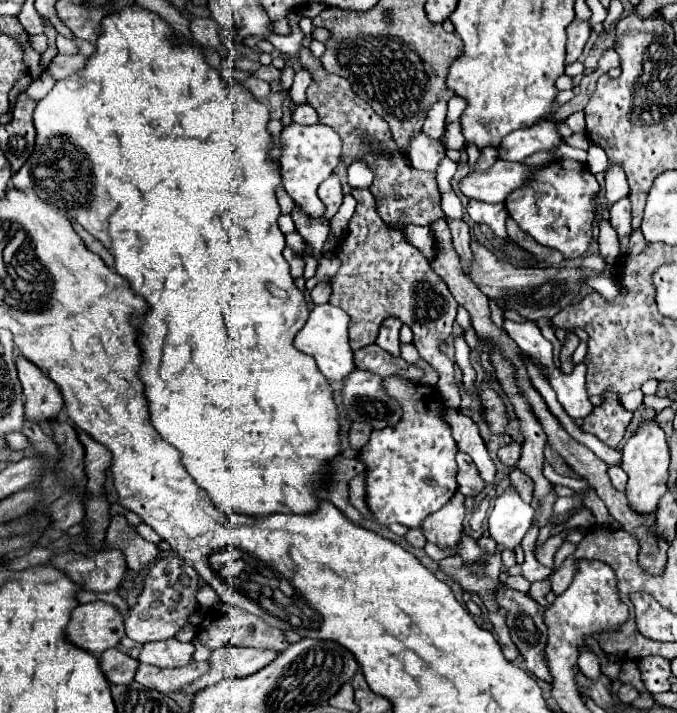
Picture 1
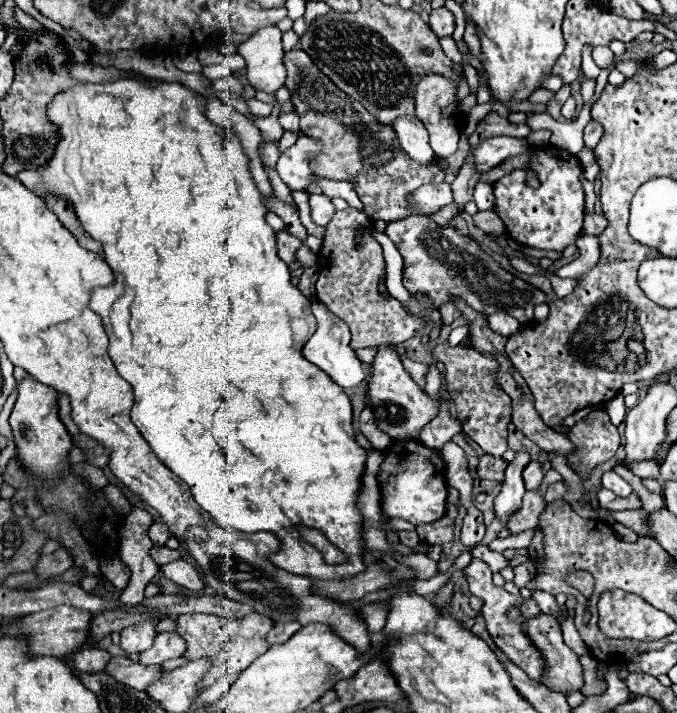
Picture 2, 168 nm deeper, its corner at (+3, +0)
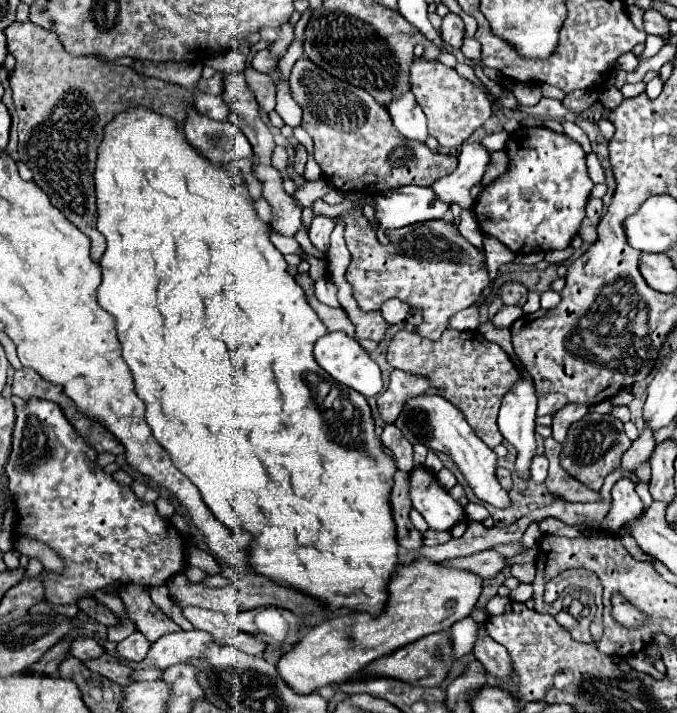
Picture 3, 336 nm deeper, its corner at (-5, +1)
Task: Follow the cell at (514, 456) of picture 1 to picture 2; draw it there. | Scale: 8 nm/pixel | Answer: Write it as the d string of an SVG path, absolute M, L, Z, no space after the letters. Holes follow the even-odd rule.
M482 454L480 456L480 464L478 464L478 476L480 478L488 478L488 480L496 480L496 482L502 482L504 480L506 466L508 466L508 462L504 458Z

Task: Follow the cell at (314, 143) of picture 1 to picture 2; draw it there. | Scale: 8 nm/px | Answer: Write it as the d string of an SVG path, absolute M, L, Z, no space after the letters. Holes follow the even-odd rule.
M302 134L296 144L292 144L288 150L282 152L276 172L280 178L288 184L290 190L306 190L314 182L312 172L312 160L320 156L324 144L312 136Z

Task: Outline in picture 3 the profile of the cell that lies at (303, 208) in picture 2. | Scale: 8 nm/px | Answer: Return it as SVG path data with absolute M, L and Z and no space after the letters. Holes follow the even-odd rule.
M276 147L274 153L272 153L272 165L274 165L278 171L286 171L286 169L288 169L288 149Z

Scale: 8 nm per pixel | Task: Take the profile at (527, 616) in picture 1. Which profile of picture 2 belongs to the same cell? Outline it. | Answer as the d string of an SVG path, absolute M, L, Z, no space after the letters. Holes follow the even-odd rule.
M540 612L536 618L530 618L530 620L522 622L522 632L532 640L534 648L542 654L542 658L546 662L544 664L544 674L540 678L540 682L546 688L550 688L554 692L560 692L564 696L568 696L570 692L582 690L582 686L584 686L584 672L582 672L580 658L566 646L564 638L562 638L560 624L558 624L558 620L554 620L554 616Z

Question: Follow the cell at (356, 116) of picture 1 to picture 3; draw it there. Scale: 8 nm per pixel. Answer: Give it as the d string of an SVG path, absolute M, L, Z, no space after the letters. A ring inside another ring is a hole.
M298 59L292 77L290 77L290 89L294 101L302 107L304 117L302 117L302 127L304 131L312 137L314 141L314 159L320 165L324 177L342 193L364 193L364 195L376 195L376 191L390 191L402 185L420 185L420 187L430 187L438 177L444 177L452 173L458 165L456 155L446 155L440 151L432 151L420 141L406 139L396 131L392 125L392 119L386 111L384 105L376 103L376 99L366 93L360 87L354 87L350 83L344 83L332 75L328 75L324 69L316 67L310 59Z

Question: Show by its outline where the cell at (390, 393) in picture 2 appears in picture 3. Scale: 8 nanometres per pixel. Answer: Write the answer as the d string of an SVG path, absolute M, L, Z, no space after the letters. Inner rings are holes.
M418 395L412 397L406 405L400 417L396 419L396 427L404 433L404 437L410 443L422 443L432 451L440 451L452 457L452 461L458 465L462 475L466 477L468 485L472 487L474 495L480 501L490 503L496 509L506 509L512 505L508 491L504 491L496 479L496 467L498 467L498 457L492 449L488 449L472 431L472 427L466 423L464 415L448 403L440 395Z

